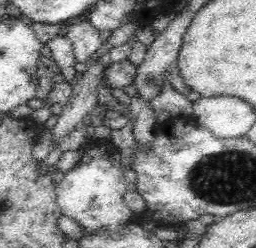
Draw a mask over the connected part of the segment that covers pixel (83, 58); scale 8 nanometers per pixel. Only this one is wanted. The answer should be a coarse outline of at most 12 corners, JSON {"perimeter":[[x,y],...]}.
{"perimeter":[[89,20],[67,27],[76,63],[91,67],[103,45]]}

